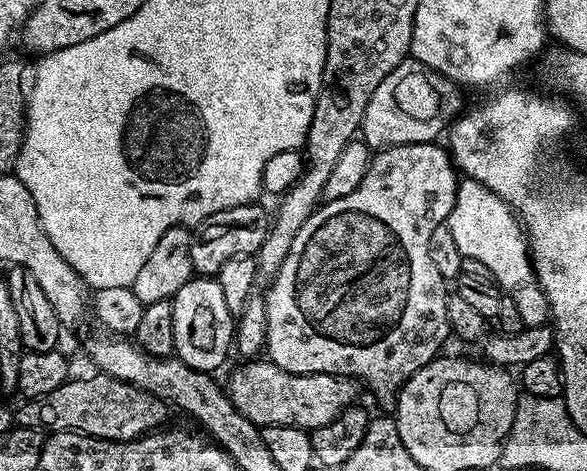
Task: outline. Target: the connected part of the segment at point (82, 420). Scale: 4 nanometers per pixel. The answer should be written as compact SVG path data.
M93 373L90 379L70 378L69 382L59 385L59 389L51 389L51 393L38 399L25 399L22 404L17 411L16 426L44 428L49 433L77 431L80 435L120 443L164 428L170 422L171 412L170 404L164 399L139 389L134 383L124 383L100 373Z

